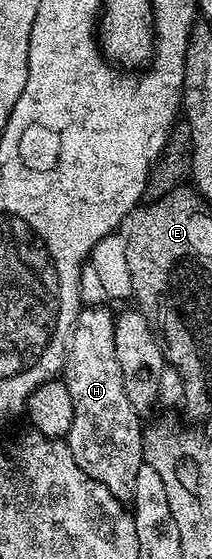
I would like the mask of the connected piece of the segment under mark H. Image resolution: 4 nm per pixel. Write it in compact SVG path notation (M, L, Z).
M96 306L93 310L84 308L67 335L62 381L70 392L70 400L74 400L74 420L66 441L78 468L82 468L86 476L98 480L98 484L106 487L115 498L128 500L134 492L138 468L144 465L144 430L140 426L141 415L126 396L122 384L122 368L118 368L118 356L114 352L115 323L113 311L104 306Z

